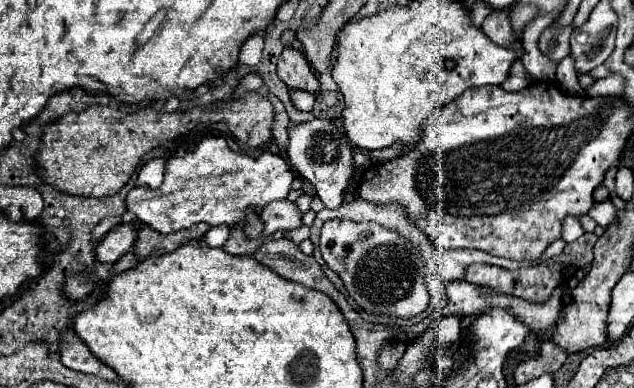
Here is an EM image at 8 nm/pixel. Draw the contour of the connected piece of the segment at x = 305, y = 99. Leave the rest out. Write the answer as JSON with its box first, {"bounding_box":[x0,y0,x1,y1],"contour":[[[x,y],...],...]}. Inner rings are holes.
{"bounding_box":[290,89,314,111],"contour":[[[290,89],[290,99],[292,99],[292,103],[294,103],[296,109],[300,109],[300,111],[312,111],[314,93],[310,93],[310,91],[292,91]]]}

